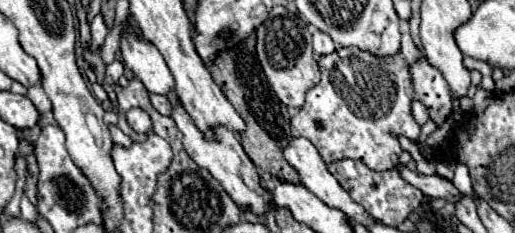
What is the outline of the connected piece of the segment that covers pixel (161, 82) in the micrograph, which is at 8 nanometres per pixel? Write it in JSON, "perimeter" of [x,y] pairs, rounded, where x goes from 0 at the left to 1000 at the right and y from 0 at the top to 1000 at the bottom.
{"perimeter":[[[245,82],[237,99],[237,142],[233,142],[233,219],[241,270],[280,356],[280,373],[291,399],[322,408],[326,391],[338,382],[338,339],[318,245],[272,142],[252,133],[252,116],[256,90]]]}

